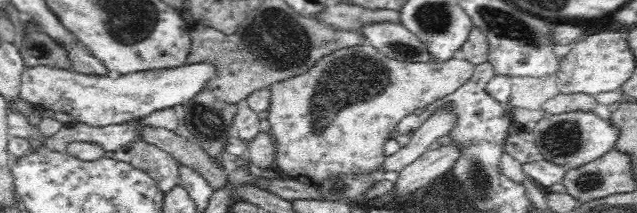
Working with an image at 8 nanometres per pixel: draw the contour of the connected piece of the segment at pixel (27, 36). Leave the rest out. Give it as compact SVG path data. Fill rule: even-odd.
M23 17L23 23L24 34L18 36L16 43L26 67L47 66L71 70L72 62L62 42L47 35L33 19Z

